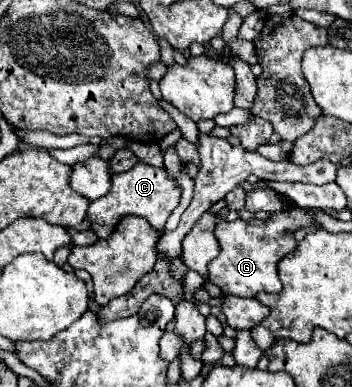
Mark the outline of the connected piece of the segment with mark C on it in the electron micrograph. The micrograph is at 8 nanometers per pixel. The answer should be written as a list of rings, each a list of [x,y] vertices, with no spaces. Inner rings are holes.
[[[137,162],[131,170],[115,174],[111,180],[111,190],[101,196],[99,200],[93,200],[89,204],[87,210],[87,218],[91,222],[91,230],[99,236],[99,238],[107,238],[111,234],[111,230],[115,228],[117,220],[125,214],[135,214],[135,216],[143,216],[149,220],[149,224],[157,230],[163,230],[169,214],[177,208],[181,198],[181,188],[175,184],[175,178],[171,178],[167,174],[167,170],[163,168],[155,168],[143,162]]]

